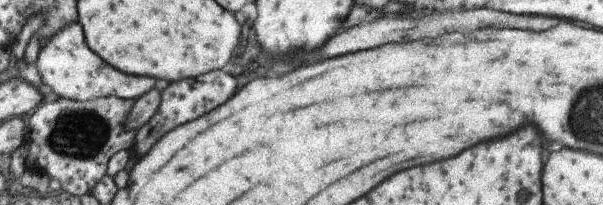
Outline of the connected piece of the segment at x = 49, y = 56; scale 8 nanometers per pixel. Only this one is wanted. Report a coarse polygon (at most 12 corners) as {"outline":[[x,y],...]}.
{"outline":[[79,23],[39,46],[50,97],[135,100],[155,80],[125,76],[87,46]]}

